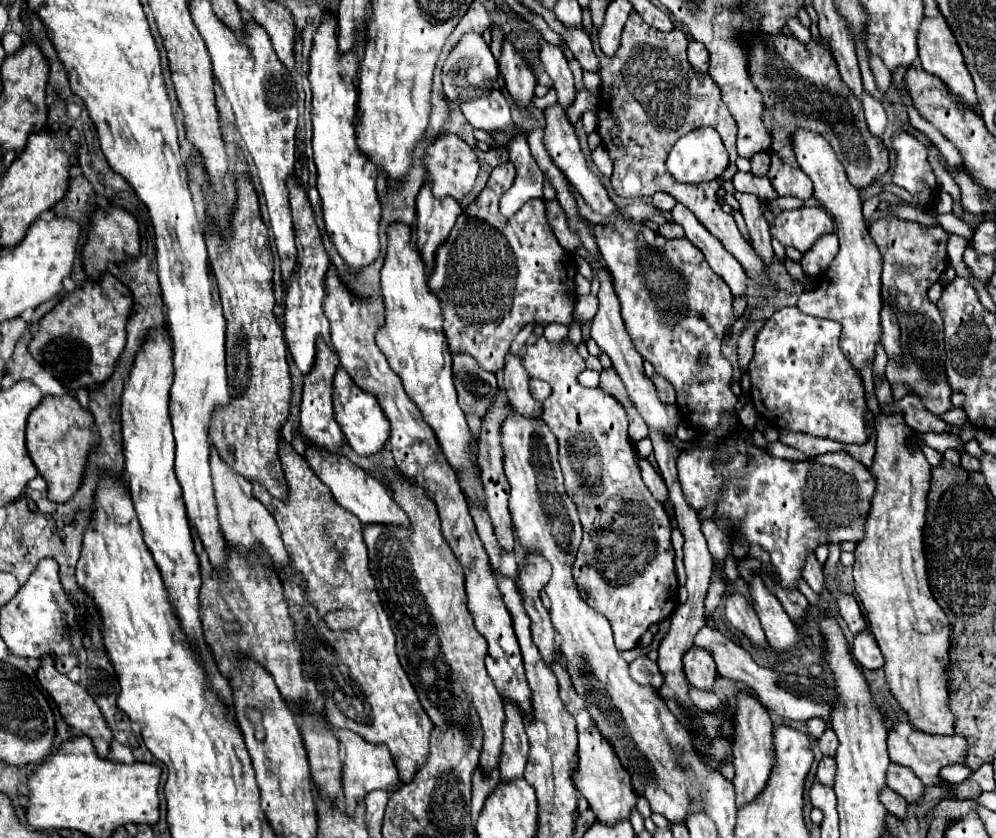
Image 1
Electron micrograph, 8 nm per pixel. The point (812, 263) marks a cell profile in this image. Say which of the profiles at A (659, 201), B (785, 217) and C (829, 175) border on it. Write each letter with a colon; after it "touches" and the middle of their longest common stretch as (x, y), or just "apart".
A: apart
B: touches (817, 239)
C: touches (835, 256)

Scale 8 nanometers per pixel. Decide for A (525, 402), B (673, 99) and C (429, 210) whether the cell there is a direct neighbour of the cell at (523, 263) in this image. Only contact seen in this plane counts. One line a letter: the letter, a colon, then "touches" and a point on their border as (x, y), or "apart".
A: touches (504, 359)
B: apart
C: touches (443, 241)

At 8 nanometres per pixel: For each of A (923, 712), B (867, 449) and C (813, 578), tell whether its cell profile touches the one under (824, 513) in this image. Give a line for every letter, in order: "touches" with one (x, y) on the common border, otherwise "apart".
A: touches (871, 505)
B: touches (856, 458)
C: touches (804, 563)

